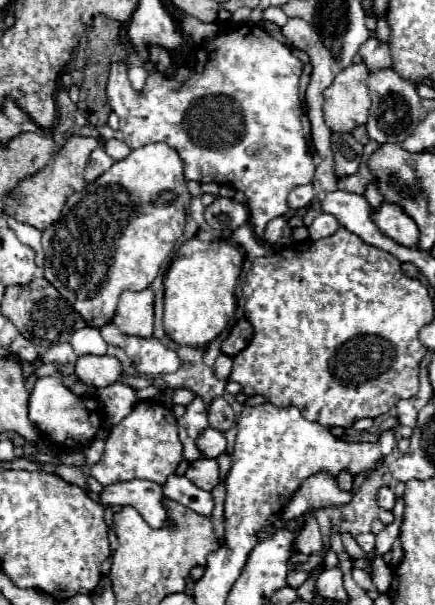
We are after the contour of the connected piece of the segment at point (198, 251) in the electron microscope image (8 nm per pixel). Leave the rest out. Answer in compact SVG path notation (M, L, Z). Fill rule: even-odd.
M191 238L181 244L165 274L163 326L179 346L205 346L215 340L235 314L235 286L243 268L243 254L225 240Z

